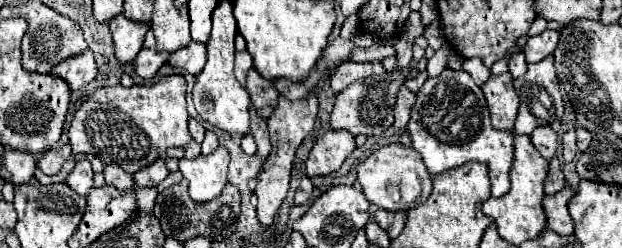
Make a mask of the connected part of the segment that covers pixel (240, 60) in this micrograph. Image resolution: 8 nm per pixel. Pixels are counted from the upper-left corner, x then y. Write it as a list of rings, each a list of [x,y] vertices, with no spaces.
[[[237,52],[235,54],[235,78],[239,80],[239,84],[245,84],[245,76],[251,68],[253,68],[251,54],[249,52]]]

